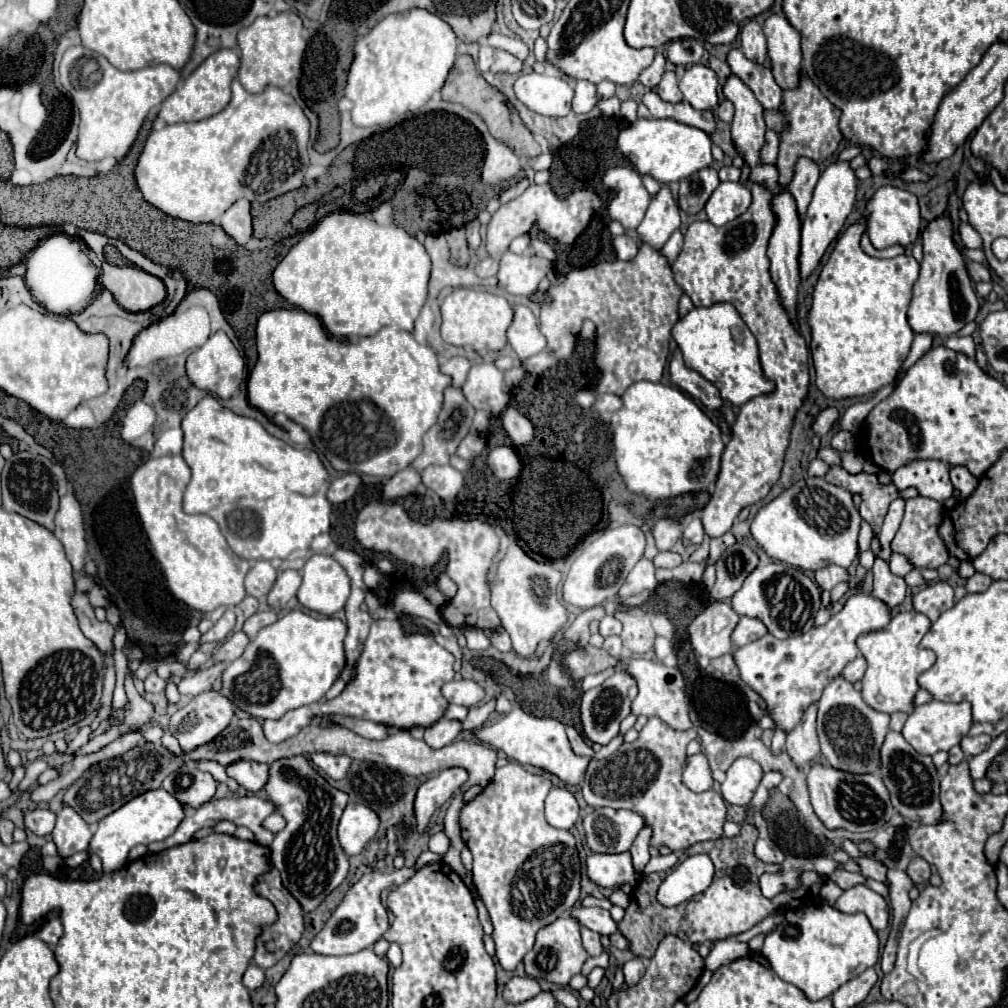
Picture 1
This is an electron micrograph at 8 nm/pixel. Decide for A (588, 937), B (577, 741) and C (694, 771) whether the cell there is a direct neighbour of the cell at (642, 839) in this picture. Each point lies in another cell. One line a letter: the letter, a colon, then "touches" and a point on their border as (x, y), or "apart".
A: apart
B: apart
C: apart

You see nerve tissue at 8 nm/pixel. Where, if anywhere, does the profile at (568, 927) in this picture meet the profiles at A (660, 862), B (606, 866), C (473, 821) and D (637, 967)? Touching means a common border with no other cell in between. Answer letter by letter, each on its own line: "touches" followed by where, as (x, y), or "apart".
A: apart
B: apart
C: touches (538, 931)
D: apart

